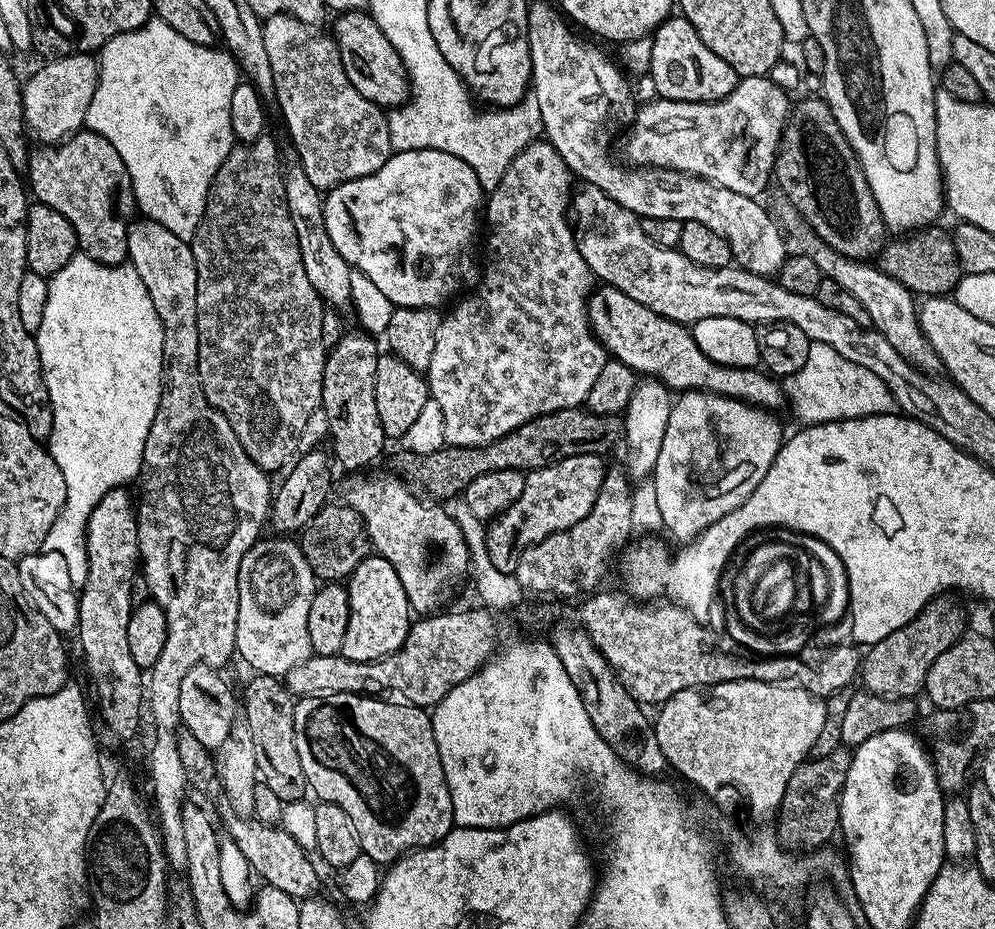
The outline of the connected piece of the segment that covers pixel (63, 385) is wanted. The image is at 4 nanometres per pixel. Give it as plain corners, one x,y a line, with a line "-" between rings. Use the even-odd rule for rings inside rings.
77,251
75,256
62,266
48,280
48,297
46,298
46,310
42,310
42,322
34,333
42,374
46,382
46,390
50,394
54,422
52,432
49,434
46,444
50,449
54,462
58,462
58,470
62,470
62,478
66,482
66,502
50,530
50,534
44,539
44,548
49,552
58,552
63,549
66,555
66,567
70,569
70,582
81,586
87,580
88,556
85,548
85,528
91,512
98,502
108,491
115,488
123,488
130,485
131,480
139,477
144,466
144,447
146,438
150,434
150,426
154,422
154,414
160,405
160,395
164,393
164,331
162,322
154,310
154,302
150,302
150,294
142,278
138,278
138,270
130,262
123,264
99,264
97,260
90,258
85,252

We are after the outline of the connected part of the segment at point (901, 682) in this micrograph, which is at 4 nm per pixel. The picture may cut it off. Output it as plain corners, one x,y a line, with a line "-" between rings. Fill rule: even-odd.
941,594
936,599
918,613
918,615
906,626
902,626
898,630
894,630
894,634
886,634
886,638
882,638
876,644
871,645
863,653
859,679
864,679
863,687
869,692
873,692
876,696
890,696
893,698
912,698
924,687
924,679
930,670
930,666
934,666
934,661
938,658
938,654
946,654
946,650
950,650
950,646
954,646
954,642
965,635
964,628
964,608
956,600
951,600
951,595

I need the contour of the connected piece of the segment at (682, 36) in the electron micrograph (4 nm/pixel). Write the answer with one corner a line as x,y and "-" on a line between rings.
679,14
669,16
667,20
663,20
657,26
651,36
653,48
650,77
652,76
652,84
656,87
655,95
659,99
685,100
691,104
702,104
722,100
736,88
738,79
736,72
726,62
722,62
722,58
718,58
718,54
714,54
714,50
710,50
710,46
706,46
706,42
702,42
702,38
698,38
698,30
694,30
694,26
690,26
690,22
685,16

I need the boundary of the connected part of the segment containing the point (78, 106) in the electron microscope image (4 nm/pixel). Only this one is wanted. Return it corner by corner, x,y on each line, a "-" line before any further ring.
75,51
66,58
45,61
29,80
22,84
24,93
24,126
44,146
55,146
61,140
81,131
92,97
94,81
98,75
99,63
91,53

